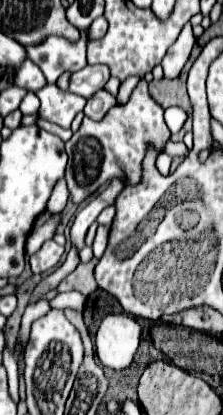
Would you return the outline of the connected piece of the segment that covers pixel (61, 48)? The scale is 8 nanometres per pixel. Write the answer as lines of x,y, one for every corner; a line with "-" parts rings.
81,32
79,42
75,44
69,44
65,38
59,38
59,36
49,36
43,44
26,46
25,49
29,58
41,68
47,83
53,84
60,75
54,76
54,73
50,73
49,64
53,64
51,68
57,69
57,72
63,72
65,68
69,72
77,72
87,64
85,46
87,46
85,32

